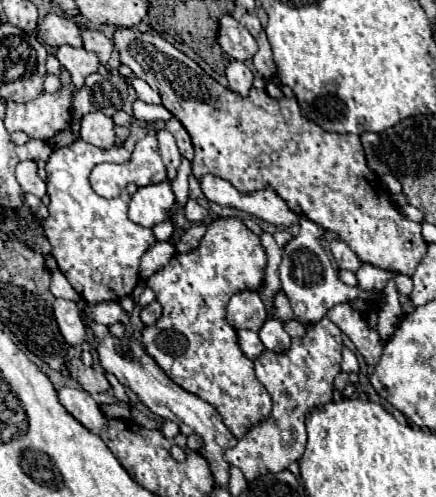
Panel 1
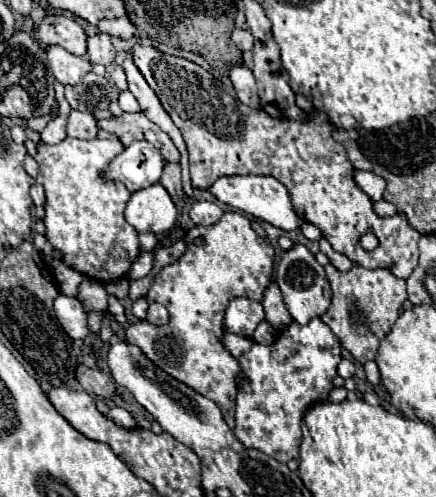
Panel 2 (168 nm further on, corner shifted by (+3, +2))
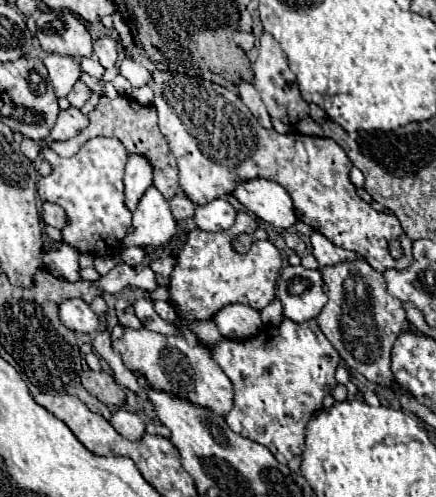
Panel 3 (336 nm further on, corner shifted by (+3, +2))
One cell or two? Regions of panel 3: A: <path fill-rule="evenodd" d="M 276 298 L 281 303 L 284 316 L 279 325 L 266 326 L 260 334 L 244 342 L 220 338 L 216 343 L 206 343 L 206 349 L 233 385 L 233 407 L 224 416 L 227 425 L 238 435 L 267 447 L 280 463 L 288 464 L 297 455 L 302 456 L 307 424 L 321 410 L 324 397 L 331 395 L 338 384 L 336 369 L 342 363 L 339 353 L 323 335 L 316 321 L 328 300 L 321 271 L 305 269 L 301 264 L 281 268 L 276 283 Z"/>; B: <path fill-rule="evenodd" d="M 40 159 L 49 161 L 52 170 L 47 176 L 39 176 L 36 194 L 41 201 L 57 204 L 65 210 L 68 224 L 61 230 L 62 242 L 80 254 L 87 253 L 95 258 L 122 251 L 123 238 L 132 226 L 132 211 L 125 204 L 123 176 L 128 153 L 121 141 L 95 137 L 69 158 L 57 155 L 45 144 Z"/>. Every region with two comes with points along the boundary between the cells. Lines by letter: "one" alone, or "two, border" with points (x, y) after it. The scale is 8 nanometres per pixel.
A: two, border (284, 318), (290, 318), (297, 322), (315, 318)
B: one

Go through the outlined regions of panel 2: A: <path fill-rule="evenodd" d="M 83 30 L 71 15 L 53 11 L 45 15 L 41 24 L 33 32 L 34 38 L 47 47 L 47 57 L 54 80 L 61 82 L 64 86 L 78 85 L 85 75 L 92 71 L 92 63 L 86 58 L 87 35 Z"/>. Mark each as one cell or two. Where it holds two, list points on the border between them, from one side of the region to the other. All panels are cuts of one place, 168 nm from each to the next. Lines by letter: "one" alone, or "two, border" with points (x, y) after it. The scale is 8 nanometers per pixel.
A: two, border (47, 47), (50, 44), (58, 44), (74, 54), (85, 56)

